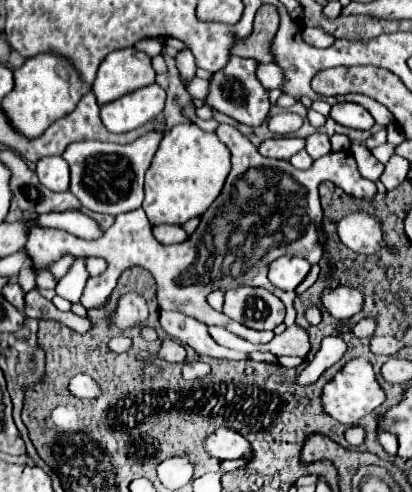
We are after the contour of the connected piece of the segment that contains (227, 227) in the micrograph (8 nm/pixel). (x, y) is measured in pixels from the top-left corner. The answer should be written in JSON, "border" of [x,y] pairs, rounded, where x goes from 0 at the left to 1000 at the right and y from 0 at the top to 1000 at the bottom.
{"border":[[[532,254],[527,262],[527,278],[536,283],[536,291],[546,291],[561,307],[561,352],[541,376],[536,396],[517,409],[517,417],[488,437],[488,453],[473,465],[473,474],[430,498],[391,498],[371,474],[367,474],[367,457],[357,449],[357,439],[347,425],[328,425],[299,437],[279,441],[279,453],[240,482],[226,486],[216,494],[206,494],[206,486],[167,478],[163,470],[138,470],[138,465],[114,465],[114,461],[80,461],[80,470],[70,470],[70,486],[61,494],[61,510],[75,526],[80,551],[114,551],[119,535],[133,535],[143,522],[153,522],[158,514],[182,518],[182,522],[245,522],[260,530],[260,547],[240,559],[216,567],[201,604],[197,604],[197,620],[221,632],[221,628],[245,628],[255,624],[265,600],[279,587],[279,575],[289,567],[289,559],[323,539],[347,539],[347,547],[367,551],[367,559],[376,563],[381,575],[381,620],[386,632],[439,632],[454,644],[468,644],[488,657],[498,657],[502,665],[512,661],[536,661],[551,673],[595,689],[609,697],[648,697],[665,677],[658,673],[614,673],[614,669],[595,665],[563,648],[556,648],[541,634],[522,632],[502,616],[502,600],[522,587],[561,587],[561,583],[585,583],[585,579],[604,579],[604,583],[653,583],[653,567],[648,567],[648,547],[658,539],[658,530],[667,530],[682,518],[706,518],[706,522],[735,522],[745,526],[755,539],[774,539],[784,514],[789,514],[789,470],[784,470],[784,425],[774,417],[774,392],[769,380],[784,368],[803,368],[813,380],[828,380],[842,396],[862,400],[862,404],[900,404],[910,396],[910,372],[891,368],[876,360],[867,331],[857,323],[857,315],[847,307],[818,307],[818,311],[794,311],[774,323],[760,327],[760,335],[745,348],[716,343],[701,327],[672,327],[672,323],[648,323],[638,319],[624,299],[595,278],[585,274],[570,258],[561,254]]]}

